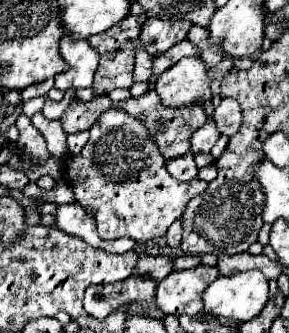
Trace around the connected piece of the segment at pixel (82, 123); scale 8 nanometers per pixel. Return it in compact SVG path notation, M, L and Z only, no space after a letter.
M96 96L90 102L82 102L82 100L74 98L72 104L66 108L66 112L60 118L62 128L68 134L88 130L96 122L96 118L108 108L112 108L112 100L108 96Z

